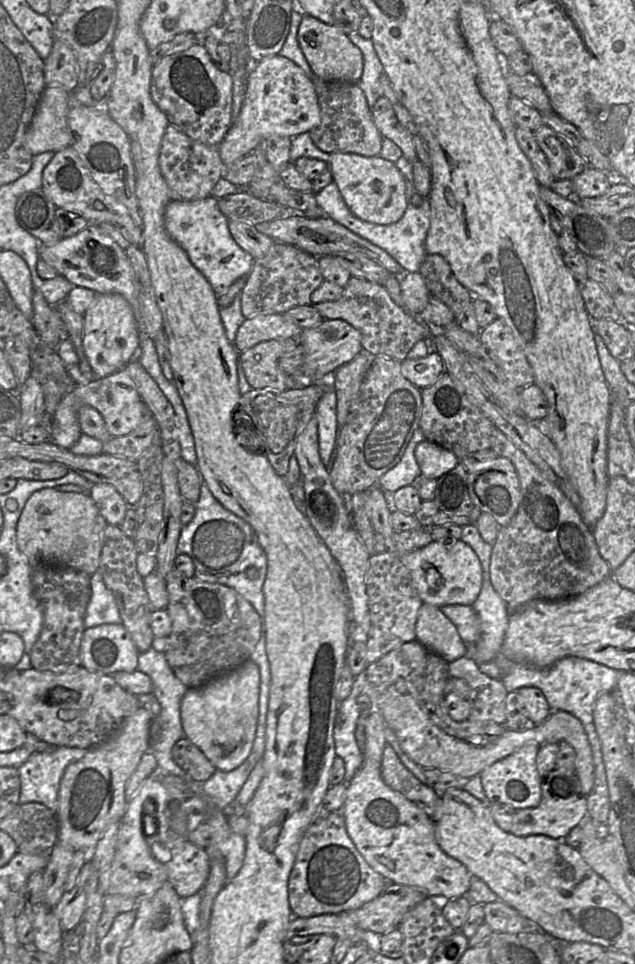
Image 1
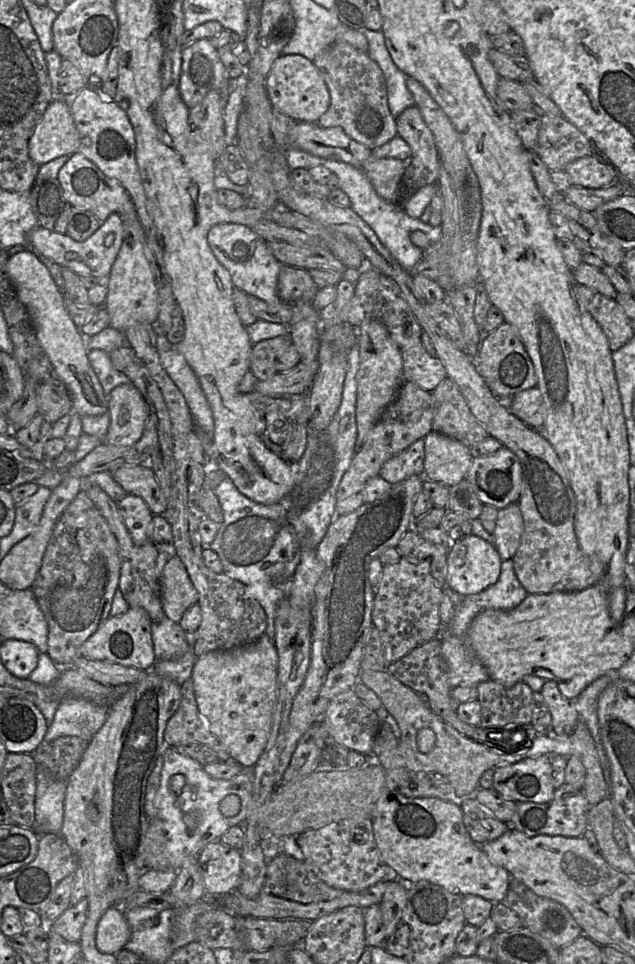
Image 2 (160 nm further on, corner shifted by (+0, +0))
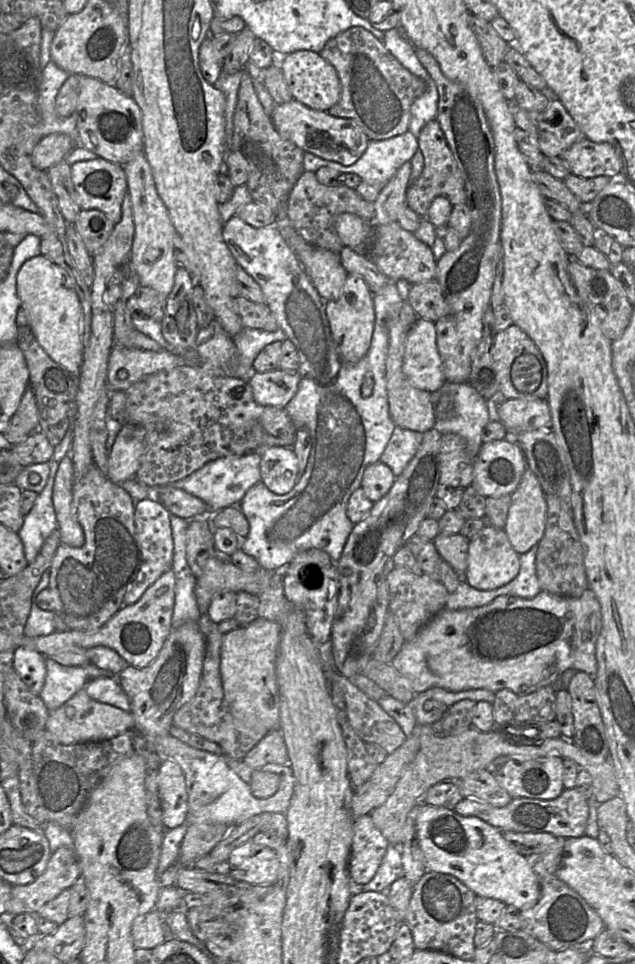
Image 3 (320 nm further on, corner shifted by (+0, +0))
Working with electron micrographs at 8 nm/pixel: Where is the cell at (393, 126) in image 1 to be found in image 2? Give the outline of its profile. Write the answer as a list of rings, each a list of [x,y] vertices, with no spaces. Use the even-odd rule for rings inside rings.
[[[416,106],[396,117],[396,126],[397,135],[411,148],[411,163],[402,178],[403,201],[421,187],[436,184],[441,163],[433,134]]]

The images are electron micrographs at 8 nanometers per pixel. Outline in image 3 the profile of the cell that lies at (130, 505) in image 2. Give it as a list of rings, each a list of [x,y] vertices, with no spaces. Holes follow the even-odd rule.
[[[145,498],[136,502],[134,523],[137,538],[143,550],[143,560],[134,584],[124,596],[123,607],[136,603],[162,574],[172,569],[174,543],[171,516],[170,512],[157,499]]]

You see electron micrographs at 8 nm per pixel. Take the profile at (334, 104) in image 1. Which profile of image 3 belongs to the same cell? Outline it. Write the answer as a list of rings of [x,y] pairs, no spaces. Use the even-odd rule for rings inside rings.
[[[352,27],[330,39],[319,52],[337,71],[341,83],[339,101],[327,113],[354,120],[370,141],[380,141],[406,133],[411,120],[411,106],[426,90],[426,83],[407,70],[384,46],[383,42],[362,27]]]

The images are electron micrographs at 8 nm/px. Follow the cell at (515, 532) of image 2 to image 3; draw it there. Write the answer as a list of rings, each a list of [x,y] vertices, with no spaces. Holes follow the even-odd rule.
[[[526,468],[516,490],[503,528],[519,554],[528,552],[542,539],[547,520],[547,502],[536,475]]]

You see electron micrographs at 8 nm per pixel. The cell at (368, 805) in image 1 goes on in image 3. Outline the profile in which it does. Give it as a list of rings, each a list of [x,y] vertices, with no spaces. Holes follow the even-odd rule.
[[[420,804],[415,809],[415,843],[423,855],[426,871],[454,876],[479,897],[493,898],[523,910],[534,905],[540,897],[538,876],[525,855],[519,853],[503,837],[500,829],[477,817],[462,816],[452,809]]]

